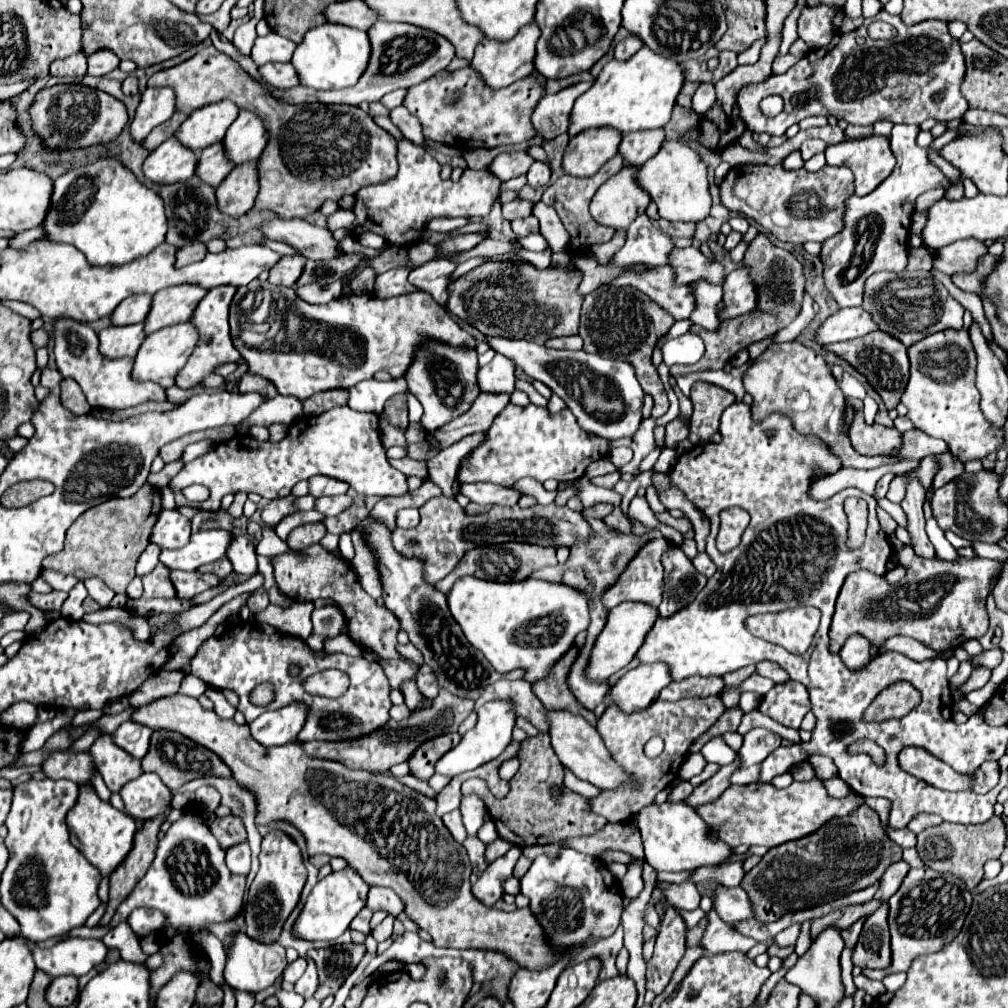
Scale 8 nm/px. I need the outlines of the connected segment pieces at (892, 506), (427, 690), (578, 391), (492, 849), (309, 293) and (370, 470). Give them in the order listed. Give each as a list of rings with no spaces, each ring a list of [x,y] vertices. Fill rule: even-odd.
[[[883,498],[882,500],[876,500],[878,506],[889,513],[898,525],[902,526],[905,529],[907,528],[907,518],[899,504],[892,503],[886,498]]]
[[[422,665],[422,667],[420,667],[416,679],[418,679],[418,687],[420,687],[422,697],[424,697],[426,701],[436,699],[436,695],[438,695],[438,683],[436,683],[436,677],[432,675],[432,669],[430,669],[428,665]]]
[[[486,337],[486,343],[506,357],[510,357],[530,379],[548,385],[574,413],[578,425],[586,433],[600,435],[604,439],[630,437],[642,423],[642,401],[644,391],[634,375],[630,363],[618,359],[604,359],[586,351],[558,351],[536,345],[522,339],[506,337]]]
[[[498,837],[496,841],[492,841],[492,843],[486,847],[486,851],[484,851],[484,861],[486,861],[486,863],[492,863],[494,859],[502,857],[508,849],[510,849],[510,843]]]
[[[332,283],[332,285],[326,285],[326,287],[320,287],[320,285],[302,285],[302,287],[296,287],[296,295],[308,303],[318,303],[318,305],[324,305],[324,303],[330,303],[334,301],[336,297],[342,295],[342,283]]]
[[[336,407],[322,415],[298,421],[278,443],[262,443],[250,439],[248,435],[236,435],[230,441],[216,445],[206,455],[186,463],[184,469],[174,477],[174,483],[170,483],[170,489],[174,491],[176,505],[180,507],[190,505],[190,501],[182,495],[182,489],[200,483],[208,487],[210,497],[198,503],[198,509],[218,511],[222,497],[228,493],[258,493],[260,497],[272,501],[288,495],[298,481],[310,479],[314,475],[328,475],[346,481],[360,495],[386,497],[408,493],[406,475],[386,461],[386,451],[378,431],[378,415],[358,413],[350,407]]]

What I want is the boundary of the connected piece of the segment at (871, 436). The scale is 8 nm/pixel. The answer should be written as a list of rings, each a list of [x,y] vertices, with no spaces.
[[[848,399],[856,407],[856,417],[850,427],[850,443],[862,455],[896,455],[902,449],[902,433],[878,423],[866,425],[862,415],[862,401]]]

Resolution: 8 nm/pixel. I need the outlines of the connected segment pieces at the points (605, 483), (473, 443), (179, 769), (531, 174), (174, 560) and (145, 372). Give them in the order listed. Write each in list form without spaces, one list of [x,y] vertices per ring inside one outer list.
[[[614,472],[595,477],[594,479],[591,479],[591,482],[597,486],[613,488],[614,485],[616,485],[616,483],[619,481],[620,477],[621,475],[619,472]]]
[[[472,433],[452,446],[440,450],[434,459],[429,459],[427,464],[429,479],[438,485],[446,497],[455,497],[452,485],[456,480],[457,468],[460,461],[472,449],[486,441],[486,433]]]
[[[166,729],[152,731],[150,749],[148,749],[146,757],[142,759],[142,769],[146,773],[156,773],[170,791],[176,791],[184,783],[188,783],[192,779],[198,779],[198,777],[204,777],[208,773],[210,775],[220,775],[220,777],[230,777],[232,775],[230,769],[210,749],[206,749],[200,743],[184,737],[182,733],[166,731]]]
[[[536,161],[530,171],[528,171],[528,185],[532,189],[540,189],[540,187],[546,187],[550,181],[550,169],[546,163],[540,163]]]
[[[202,529],[194,533],[186,547],[180,549],[162,549],[160,563],[168,569],[194,571],[204,563],[212,563],[226,555],[232,535],[224,529]]]
[[[192,321],[170,325],[170,327],[164,327],[160,331],[156,331],[156,333],[150,333],[144,339],[144,343],[142,343],[142,347],[136,355],[132,377],[140,379],[140,381],[156,381],[162,387],[176,385],[176,375],[186,365],[186,361],[192,355],[196,343],[198,343],[198,331],[196,331],[196,325]]]

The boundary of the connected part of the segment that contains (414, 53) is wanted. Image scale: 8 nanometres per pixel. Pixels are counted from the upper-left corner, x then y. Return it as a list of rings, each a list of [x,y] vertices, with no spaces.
[[[378,21],[370,31],[368,31],[370,39],[372,39],[372,59],[368,63],[368,71],[364,71],[364,75],[360,77],[360,83],[356,83],[354,87],[348,89],[338,89],[338,91],[316,91],[310,87],[292,87],[292,89],[276,89],[272,85],[268,85],[262,75],[258,73],[256,63],[252,61],[250,55],[242,55],[232,43],[220,39],[216,35],[214,47],[218,51],[222,51],[224,55],[232,57],[254,81],[258,81],[274,99],[282,101],[282,103],[290,103],[290,105],[302,105],[302,103],[346,103],[346,105],[360,105],[362,101],[372,103],[372,101],[380,101],[386,93],[402,89],[402,87],[412,87],[418,85],[430,77],[434,77],[438,71],[446,69],[448,63],[456,57],[456,49],[454,45],[442,37],[436,35],[434,31],[416,27],[416,25],[408,25],[408,23],[386,23],[386,21]]]

